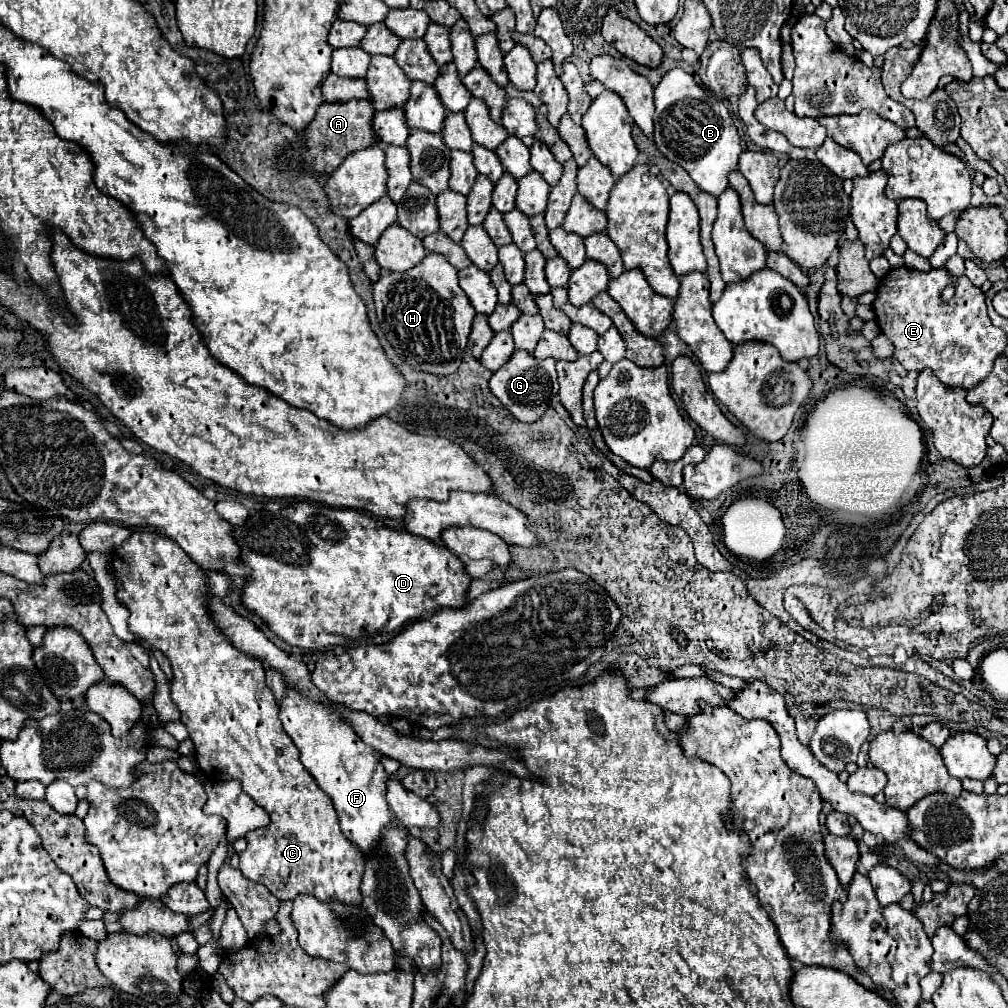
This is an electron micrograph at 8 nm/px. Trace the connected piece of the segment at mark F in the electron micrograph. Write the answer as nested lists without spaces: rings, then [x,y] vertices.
[[[287,687],[287,697],[281,701],[279,717],[301,753],[301,763],[331,797],[343,835],[363,851],[363,857],[369,855],[369,847],[377,843],[377,835],[393,821],[393,813],[385,803],[385,781],[389,775],[379,763],[381,753],[365,745],[329,707],[305,699],[291,687]]]

